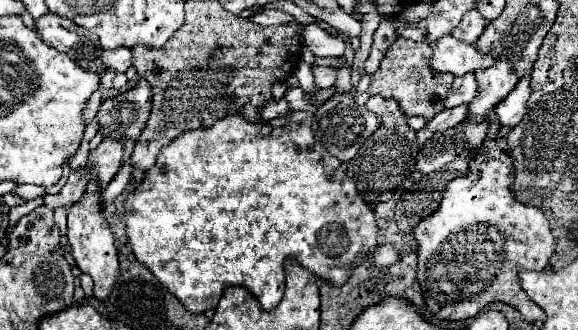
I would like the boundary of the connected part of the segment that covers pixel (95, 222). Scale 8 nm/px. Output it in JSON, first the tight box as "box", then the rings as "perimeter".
{"box":[67,181,119,301],"perimeter":[[[95,181],[89,183],[85,195],[81,201],[77,201],[71,209],[69,209],[69,229],[67,229],[67,239],[71,245],[71,255],[75,259],[75,263],[79,265],[81,273],[91,275],[93,283],[95,283],[95,297],[99,301],[105,301],[111,293],[111,289],[115,287],[117,279],[119,279],[119,261],[117,261],[117,249],[113,243],[113,233],[109,229],[109,223],[101,217],[101,207],[99,207],[99,195],[101,195],[101,187],[97,187]]]}

